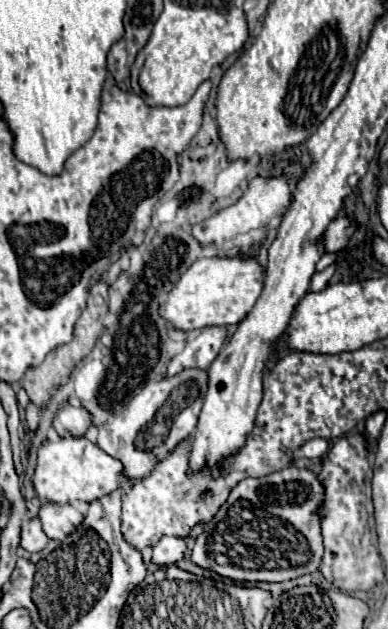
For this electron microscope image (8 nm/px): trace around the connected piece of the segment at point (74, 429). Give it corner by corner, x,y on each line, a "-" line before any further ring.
65,405
55,421
53,421
53,427
57,429
57,433
61,437
67,437
67,435
73,435
73,437
81,437
87,433
87,429
91,427
91,413
83,407
73,407
73,405

